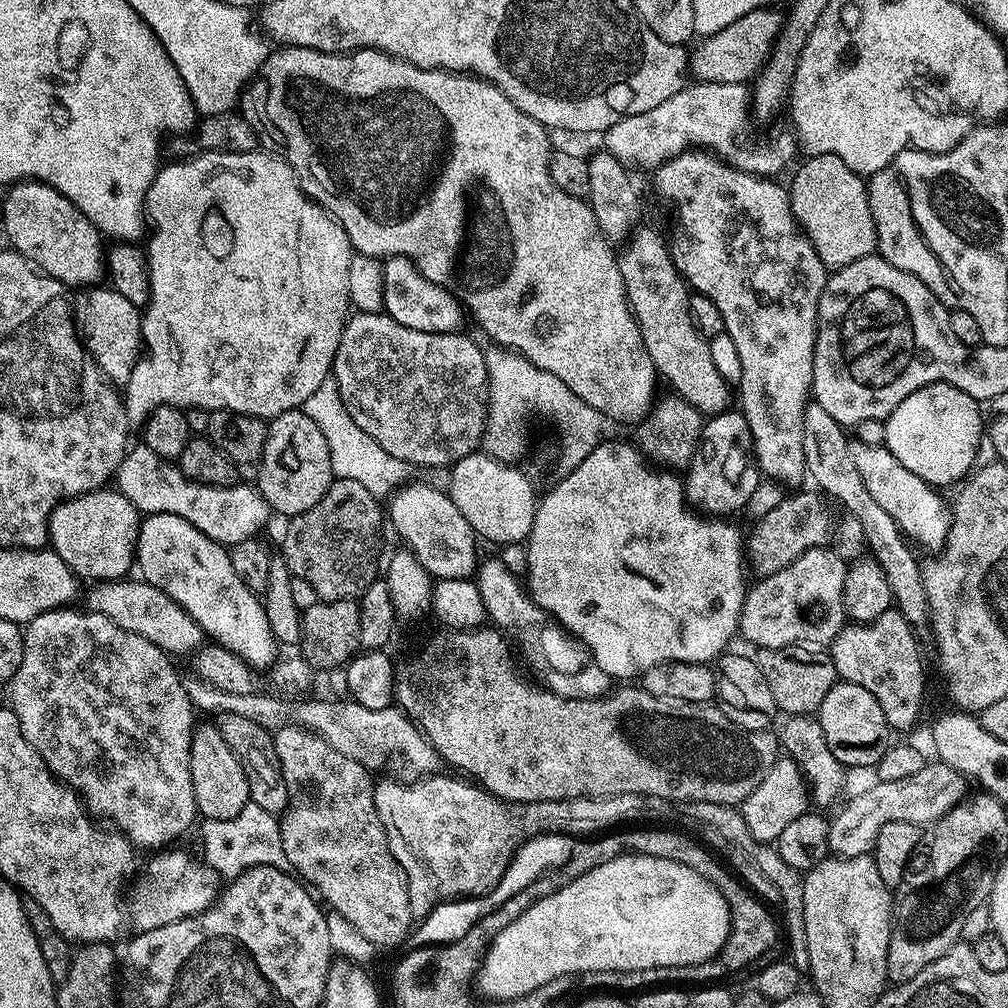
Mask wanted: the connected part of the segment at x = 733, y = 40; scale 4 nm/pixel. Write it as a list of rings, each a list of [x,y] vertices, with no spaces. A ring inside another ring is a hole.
[[[769,6],[742,14],[738,22],[730,22],[730,26],[722,26],[722,30],[703,37],[700,45],[690,52],[691,75],[699,82],[748,84],[755,81],[776,44],[780,27],[784,25],[784,16],[776,13],[774,8]]]

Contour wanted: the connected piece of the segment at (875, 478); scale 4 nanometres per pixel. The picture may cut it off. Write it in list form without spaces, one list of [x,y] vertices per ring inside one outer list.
[[[859,442],[850,443],[850,454],[854,458],[854,467],[862,474],[862,482],[866,482],[866,490],[870,490],[870,498],[894,518],[894,522],[913,545],[921,544],[935,554],[943,548],[948,531],[952,525],[952,514],[949,505],[933,485],[922,482],[918,474],[910,474],[894,454],[890,454],[887,446],[871,448]]]

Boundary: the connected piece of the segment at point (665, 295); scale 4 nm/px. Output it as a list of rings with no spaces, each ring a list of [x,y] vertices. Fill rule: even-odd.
[[[637,227],[636,231],[628,237],[626,243],[619,249],[618,259],[622,270],[622,282],[626,286],[628,304],[632,308],[634,318],[638,322],[638,330],[642,334],[642,342],[654,362],[657,373],[668,379],[668,384],[690,406],[694,406],[701,414],[715,414],[725,411],[729,407],[728,392],[730,386],[718,374],[714,367],[714,358],[710,358],[708,340],[694,326],[692,315],[688,309],[690,289],[684,283],[684,278],[672,261],[672,250],[669,241],[656,228]]]

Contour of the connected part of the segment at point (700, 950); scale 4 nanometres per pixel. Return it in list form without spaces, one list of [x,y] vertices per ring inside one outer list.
[[[631,854],[619,856],[610,862],[602,862],[602,866],[594,866],[594,870],[582,874],[582,878],[574,878],[574,882],[570,882],[566,886],[559,888],[554,894],[534,902],[530,906],[530,910],[518,914],[518,918],[514,918],[514,922],[510,922],[510,926],[503,928],[492,940],[492,943],[489,944],[488,950],[484,953],[484,958],[481,960],[480,967],[474,977],[474,985],[476,984],[477,990],[482,995],[489,996],[492,1000],[507,1002],[509,1000],[521,1000],[526,994],[546,986],[546,982],[554,982],[563,976],[579,978],[583,972],[597,972],[597,974],[633,972],[634,970],[654,970],[662,966],[701,964],[711,960],[713,956],[717,956],[722,950],[722,946],[726,942],[731,929],[732,915],[728,909],[726,899],[704,875],[698,874],[696,868],[682,866],[682,862],[670,862],[670,858],[650,858],[649,856],[634,856]]]

